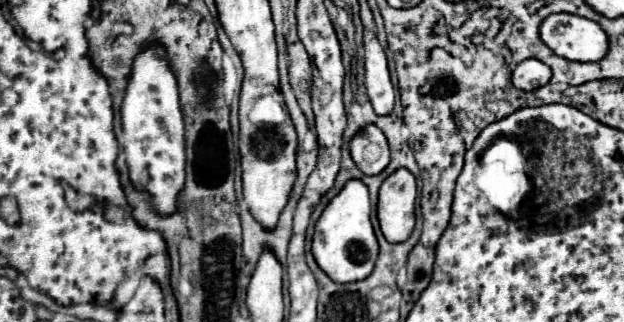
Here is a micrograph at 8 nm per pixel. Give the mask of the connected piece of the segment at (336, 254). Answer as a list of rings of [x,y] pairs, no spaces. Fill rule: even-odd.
[[[350,180],[322,212],[314,228],[312,254],[318,266],[338,284],[364,280],[372,274],[378,258],[378,240],[370,222],[368,188],[360,180]]]

